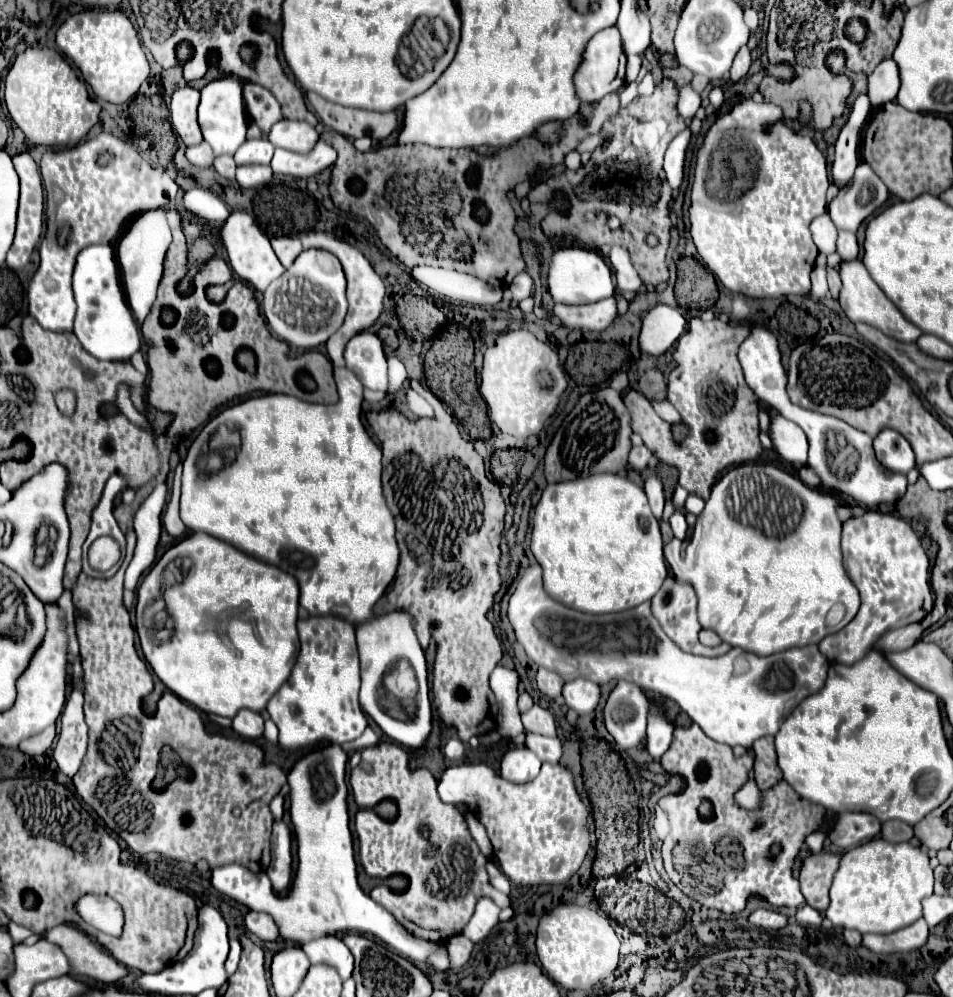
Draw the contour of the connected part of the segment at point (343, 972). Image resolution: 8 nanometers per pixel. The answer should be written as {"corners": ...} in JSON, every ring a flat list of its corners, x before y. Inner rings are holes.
{"corners":[[325,936,311,940,303,946,303,952,309,956,311,964,329,964,333,966,343,980,353,972,353,954,337,936]]}

